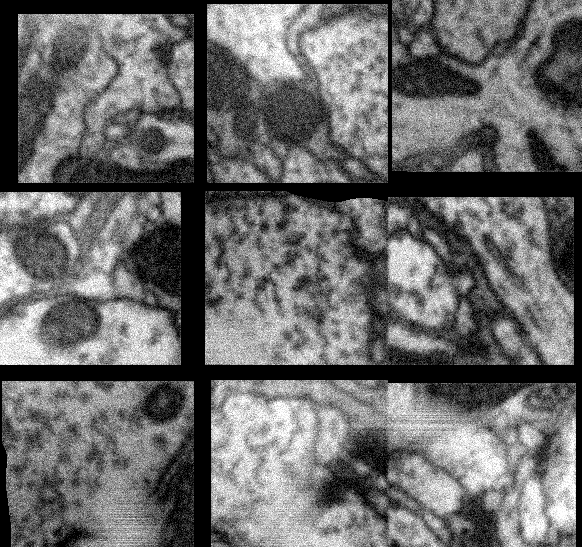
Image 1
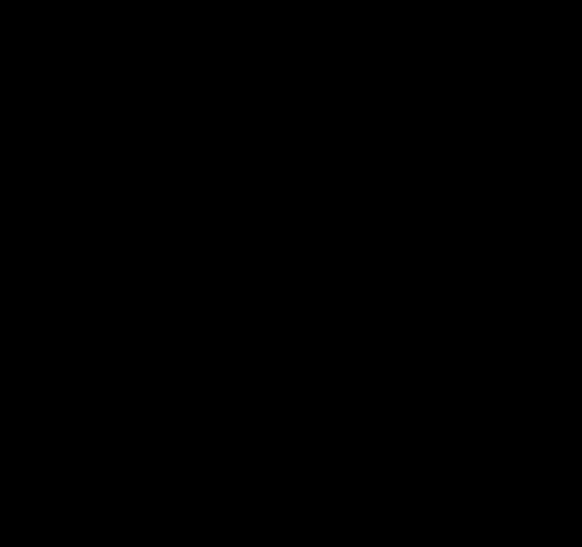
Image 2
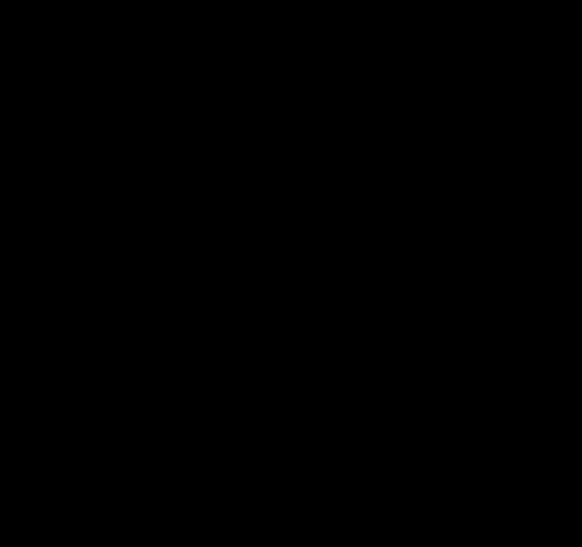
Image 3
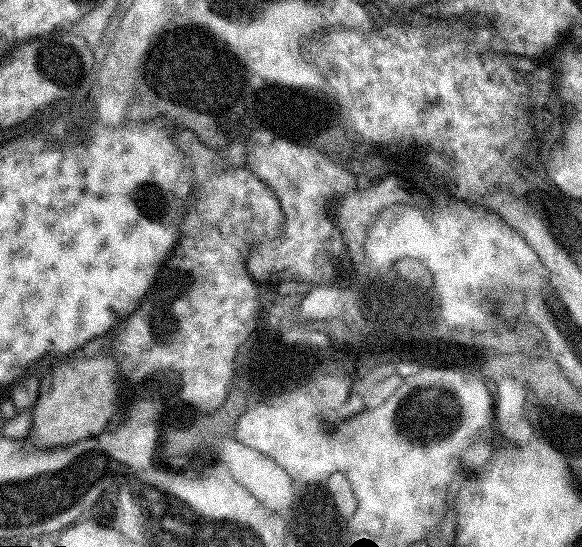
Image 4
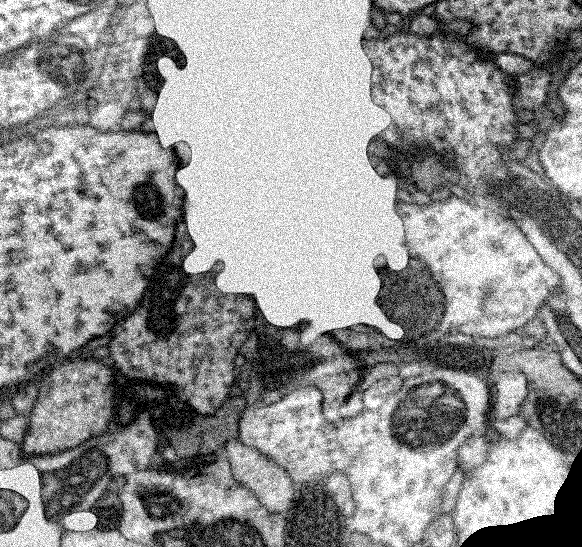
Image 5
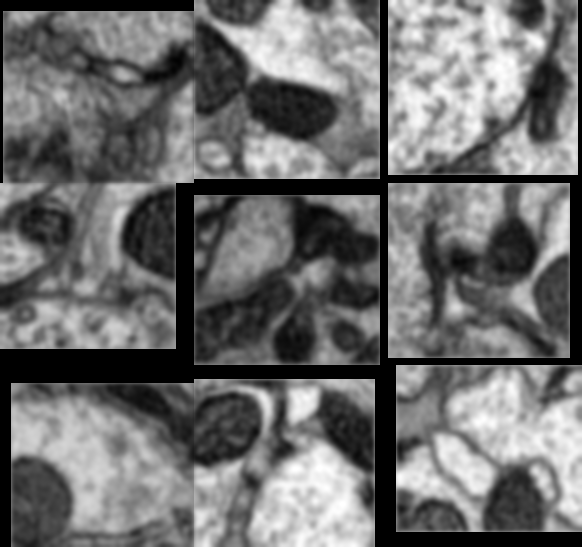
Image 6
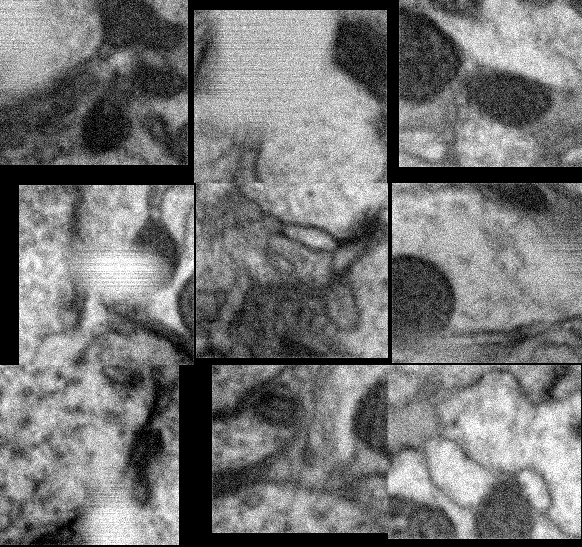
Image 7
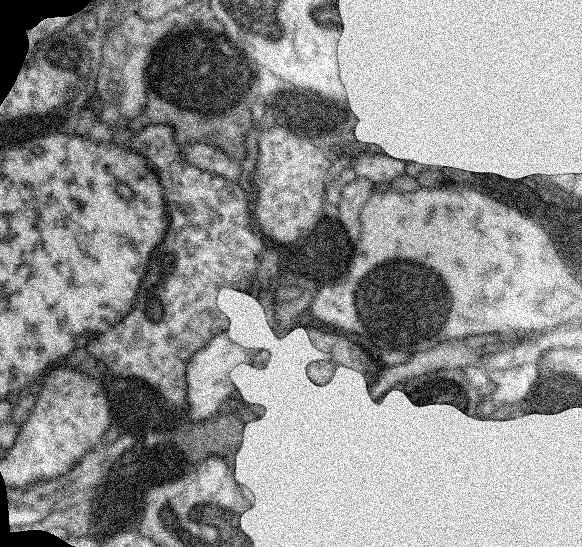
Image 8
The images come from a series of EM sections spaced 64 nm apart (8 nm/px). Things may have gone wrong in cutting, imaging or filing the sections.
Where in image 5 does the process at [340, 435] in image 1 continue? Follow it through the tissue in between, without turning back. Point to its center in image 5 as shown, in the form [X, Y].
[511, 388]

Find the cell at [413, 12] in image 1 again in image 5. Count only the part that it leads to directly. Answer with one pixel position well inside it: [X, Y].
[23, 402]

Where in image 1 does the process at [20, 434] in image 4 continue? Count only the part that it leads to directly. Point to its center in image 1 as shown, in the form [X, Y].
[426, 46]

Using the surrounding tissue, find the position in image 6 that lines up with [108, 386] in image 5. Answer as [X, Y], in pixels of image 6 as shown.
[293, 216]

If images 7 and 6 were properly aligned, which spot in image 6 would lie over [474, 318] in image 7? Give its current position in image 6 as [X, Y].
[93, 521]

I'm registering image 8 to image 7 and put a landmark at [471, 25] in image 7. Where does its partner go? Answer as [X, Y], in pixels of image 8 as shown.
[266, 41]

